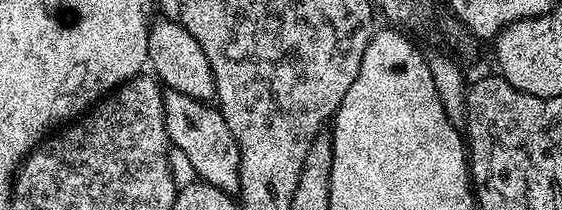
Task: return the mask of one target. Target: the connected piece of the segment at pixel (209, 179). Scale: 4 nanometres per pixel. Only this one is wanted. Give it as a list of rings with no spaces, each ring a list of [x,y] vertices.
[[[170,90],[164,95],[164,118],[171,145],[186,155],[191,170],[198,175],[195,177],[201,183],[231,194],[237,193],[240,188],[238,171],[242,165],[240,150],[236,146],[236,138],[232,138],[232,130],[228,130],[228,122],[224,122],[217,107]]]

